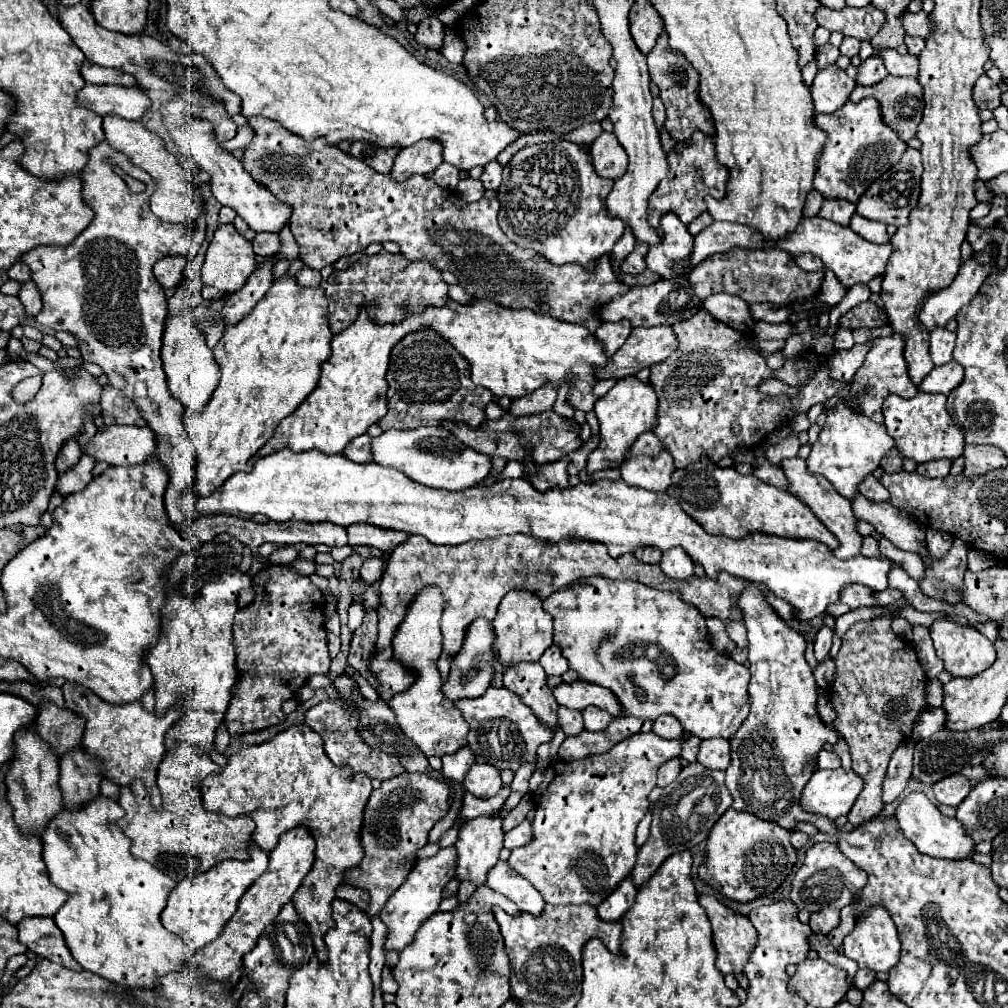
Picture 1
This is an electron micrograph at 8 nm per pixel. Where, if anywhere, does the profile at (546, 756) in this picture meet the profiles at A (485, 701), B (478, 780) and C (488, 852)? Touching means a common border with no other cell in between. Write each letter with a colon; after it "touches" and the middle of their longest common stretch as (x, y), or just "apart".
A: touches (542, 744)
B: apart
C: apart

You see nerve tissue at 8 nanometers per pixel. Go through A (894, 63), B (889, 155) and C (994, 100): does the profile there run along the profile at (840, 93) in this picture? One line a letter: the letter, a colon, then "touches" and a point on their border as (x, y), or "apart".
A: apart
B: touches (835, 110)
C: apart

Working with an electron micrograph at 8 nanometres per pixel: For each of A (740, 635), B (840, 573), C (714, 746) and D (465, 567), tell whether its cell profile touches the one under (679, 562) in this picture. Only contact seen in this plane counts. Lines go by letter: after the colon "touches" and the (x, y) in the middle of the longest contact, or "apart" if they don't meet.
A: apart
B: touches (683, 549)
C: apart
D: touches (673, 578)

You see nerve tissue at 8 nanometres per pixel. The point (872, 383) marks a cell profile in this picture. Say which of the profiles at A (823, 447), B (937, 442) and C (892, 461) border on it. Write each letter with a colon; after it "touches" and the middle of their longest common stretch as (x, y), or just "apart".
A: touches (860, 413)
B: touches (894, 394)
C: apart

